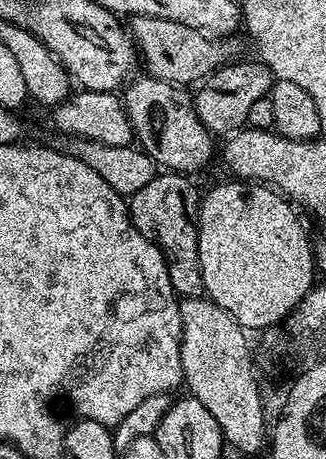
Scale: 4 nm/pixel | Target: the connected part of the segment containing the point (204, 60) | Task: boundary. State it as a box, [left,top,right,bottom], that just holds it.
[131,16,233,86]

